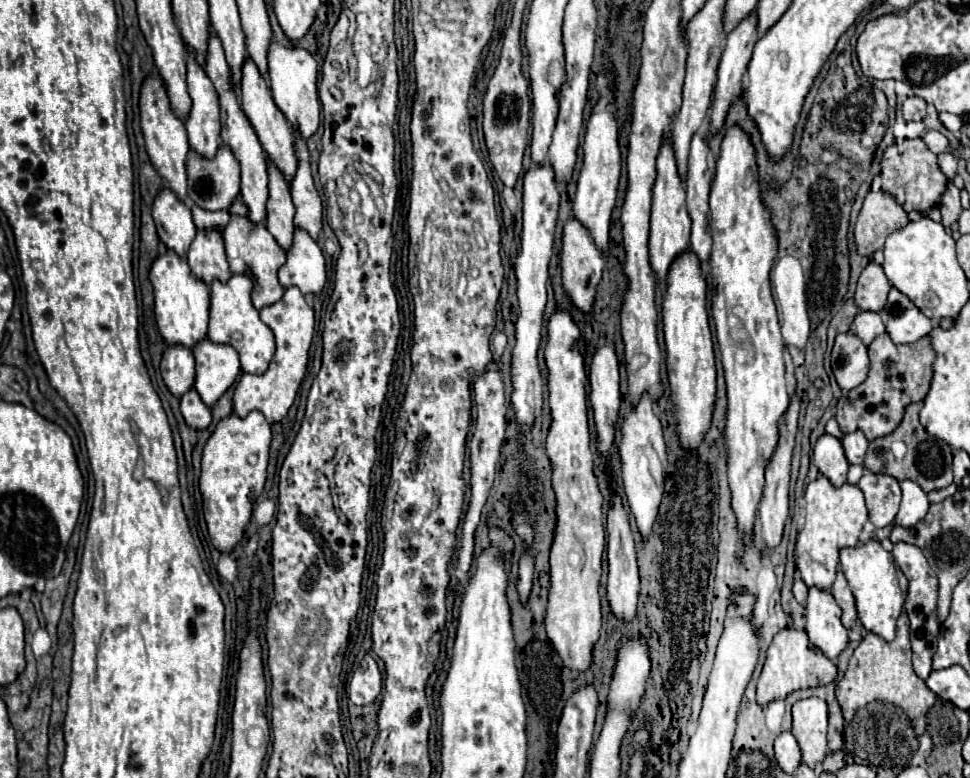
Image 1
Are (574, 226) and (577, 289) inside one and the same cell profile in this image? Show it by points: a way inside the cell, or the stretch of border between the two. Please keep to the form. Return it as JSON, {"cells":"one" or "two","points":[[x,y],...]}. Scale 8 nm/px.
{"cells":"one","points":[[571,248],[577,276]]}

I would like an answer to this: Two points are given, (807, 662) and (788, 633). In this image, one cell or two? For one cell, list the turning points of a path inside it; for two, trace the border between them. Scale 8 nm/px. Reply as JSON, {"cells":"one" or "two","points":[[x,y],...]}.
{"cells":"one","points":[[797,649]]}

